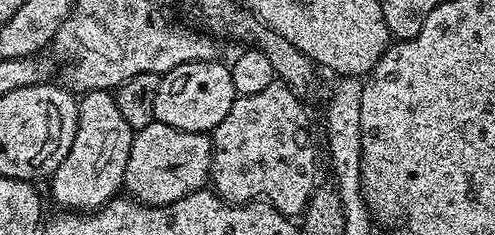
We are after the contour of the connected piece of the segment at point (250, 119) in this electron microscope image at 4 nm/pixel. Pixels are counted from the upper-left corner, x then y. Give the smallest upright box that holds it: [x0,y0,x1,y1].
[211,79,317,219]

